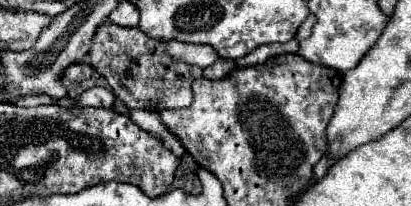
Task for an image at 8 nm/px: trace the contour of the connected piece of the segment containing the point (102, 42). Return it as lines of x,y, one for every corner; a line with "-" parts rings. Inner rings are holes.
103,22
97,26
89,48
89,58
91,66
107,80
109,88
127,108
153,112
163,108
185,108
193,102
193,80
203,76
199,66
173,58
159,40
145,36
139,28
125,28
113,22

